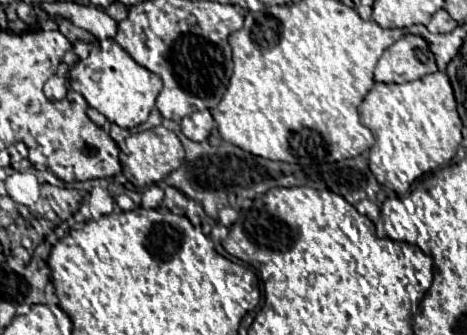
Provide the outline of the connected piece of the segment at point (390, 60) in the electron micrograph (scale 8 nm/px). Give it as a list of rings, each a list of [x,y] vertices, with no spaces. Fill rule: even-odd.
[[[406,34],[396,40],[388,50],[384,50],[382,58],[376,64],[374,78],[384,84],[402,84],[410,80],[418,80],[426,74],[436,72],[434,54],[428,44],[420,36]]]

